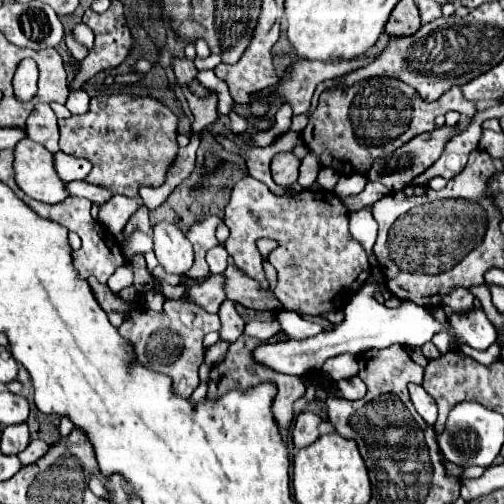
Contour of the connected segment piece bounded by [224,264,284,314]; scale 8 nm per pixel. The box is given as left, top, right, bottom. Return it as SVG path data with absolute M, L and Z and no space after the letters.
M230 264L224 272L226 276L226 294L232 302L238 302L256 312L282 312L282 304L276 302L276 296L270 290L262 290L260 284L246 274L242 274L234 264Z

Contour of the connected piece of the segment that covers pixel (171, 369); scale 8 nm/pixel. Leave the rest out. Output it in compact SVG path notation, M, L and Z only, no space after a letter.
M166 298L162 312L154 312L138 300L118 330L124 338L128 338L134 344L136 360L142 366L154 372L168 374L174 380L174 394L188 398L192 396L192 392L200 382L198 366L204 362L202 338L208 332L218 332L220 326L218 326L218 314L204 312L204 308L192 302Z

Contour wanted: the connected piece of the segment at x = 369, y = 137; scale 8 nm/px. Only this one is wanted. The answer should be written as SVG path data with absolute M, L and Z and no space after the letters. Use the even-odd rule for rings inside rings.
M376 76L352 86L338 86L322 92L308 126L302 130L302 140L310 152L320 156L320 150L324 148L324 152L334 156L342 174L364 172L374 158L394 152L404 142L412 140L412 136L432 132L436 128L434 118L450 110L472 118L476 114L476 102L464 100L460 86L450 88L436 102L424 102L418 92L402 80Z

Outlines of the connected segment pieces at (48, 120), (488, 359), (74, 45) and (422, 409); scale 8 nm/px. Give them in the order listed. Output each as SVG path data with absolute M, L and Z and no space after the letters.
M36 104L36 108L32 110L32 114L26 120L26 132L28 138L42 144L44 148L48 148L52 154L60 152L58 140L56 140L56 114L50 108L50 104Z
M494 343L486 351L477 351L470 348L470 346L466 346L465 344L461 344L459 349L466 355L475 359L477 362L486 366L489 366L490 364L496 362L496 360L500 359L501 348L497 345L497 343Z
M66 32L64 42L66 42L68 50L72 52L72 56L74 56L78 62L82 62L82 60L88 56L88 48L86 48L86 46L82 46L80 42L76 42L76 38L74 38L74 34L72 34L72 32Z
M410 384L408 390L410 390L410 398L412 398L412 402L414 402L418 414L420 414L428 424L434 426L436 416L438 416L438 408L436 408L434 398L432 398L422 386L416 386L416 384Z

